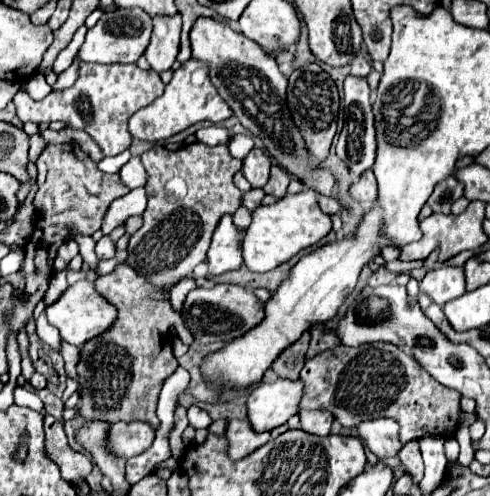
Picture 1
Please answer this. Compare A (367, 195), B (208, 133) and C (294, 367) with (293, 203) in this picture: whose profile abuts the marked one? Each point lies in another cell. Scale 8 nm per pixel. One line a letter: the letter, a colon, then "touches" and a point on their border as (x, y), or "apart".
A: apart
B: apart
C: apart

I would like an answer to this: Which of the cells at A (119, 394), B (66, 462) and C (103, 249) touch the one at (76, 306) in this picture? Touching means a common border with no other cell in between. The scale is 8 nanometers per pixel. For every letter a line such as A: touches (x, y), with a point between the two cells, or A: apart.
A: touches (109, 303)
B: apart
C: apart

